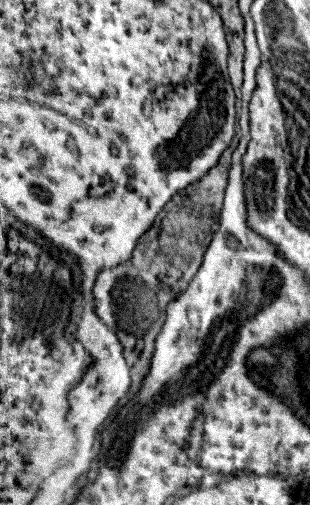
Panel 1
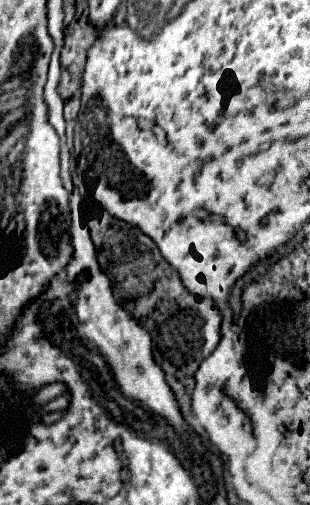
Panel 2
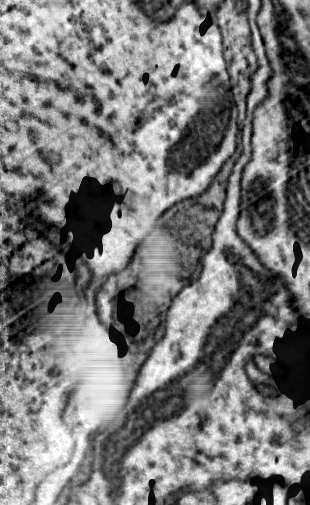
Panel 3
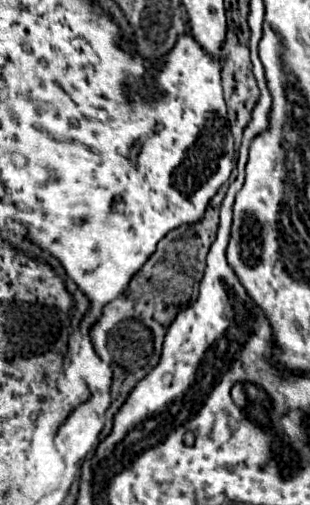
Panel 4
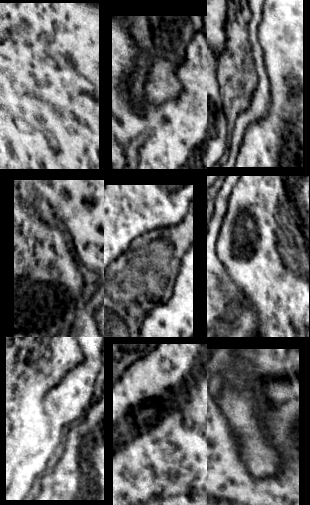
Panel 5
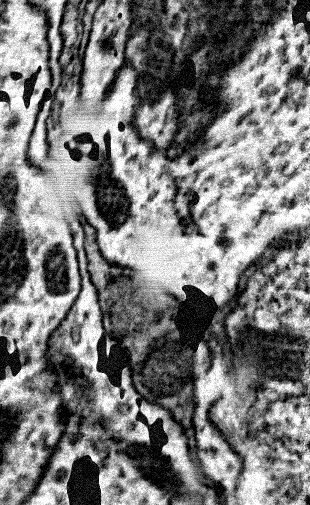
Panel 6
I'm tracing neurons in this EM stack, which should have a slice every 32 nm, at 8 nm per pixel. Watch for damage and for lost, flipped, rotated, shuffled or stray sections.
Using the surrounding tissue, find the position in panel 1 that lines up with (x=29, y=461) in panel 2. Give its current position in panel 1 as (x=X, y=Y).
(x=292, y=426)

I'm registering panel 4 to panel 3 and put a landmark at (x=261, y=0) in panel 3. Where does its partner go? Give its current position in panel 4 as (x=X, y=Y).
(x=262, y=28)

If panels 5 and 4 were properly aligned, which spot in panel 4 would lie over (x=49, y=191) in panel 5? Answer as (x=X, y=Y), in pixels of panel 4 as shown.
(x=28, y=217)

